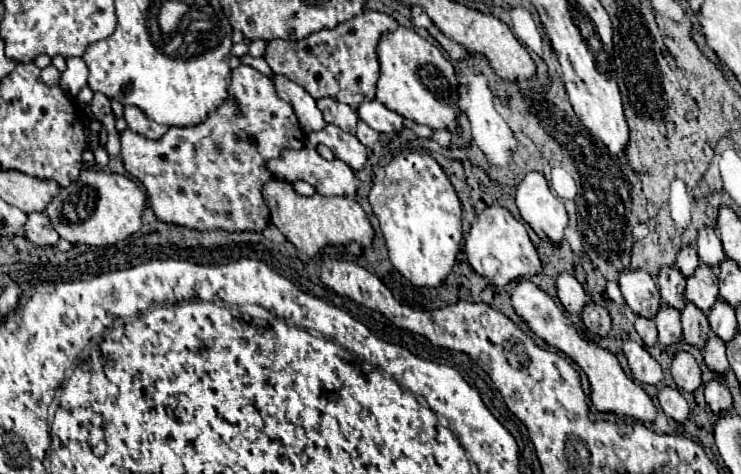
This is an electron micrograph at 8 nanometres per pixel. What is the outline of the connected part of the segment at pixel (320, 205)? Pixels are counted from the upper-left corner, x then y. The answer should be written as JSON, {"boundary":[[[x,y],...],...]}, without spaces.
{"boundary":[[[270,180],[262,188],[264,202],[270,208],[270,222],[306,256],[316,256],[330,244],[348,244],[358,242],[360,246],[370,246],[374,230],[368,222],[362,206],[348,196],[322,196],[314,194],[310,198],[300,196],[294,188],[280,180]]]}

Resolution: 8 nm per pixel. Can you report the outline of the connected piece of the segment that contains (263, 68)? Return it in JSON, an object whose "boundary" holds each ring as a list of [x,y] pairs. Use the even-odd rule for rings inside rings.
{"boundary":[[[246,54],[246,56],[242,56],[240,60],[242,60],[242,64],[248,64],[248,66],[252,66],[252,68],[260,70],[260,72],[262,72],[262,74],[266,74],[266,76],[272,76],[272,70],[270,70],[270,66],[266,64],[266,60],[264,60],[264,58],[254,58],[254,56]]]}

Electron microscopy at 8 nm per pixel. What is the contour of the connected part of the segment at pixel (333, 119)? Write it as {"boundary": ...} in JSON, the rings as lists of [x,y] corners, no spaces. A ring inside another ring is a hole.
{"boundary":[[[320,98],[320,100],[318,100],[318,108],[322,110],[326,122],[336,124],[336,126],[340,126],[342,130],[354,134],[358,116],[354,116],[354,110],[352,110],[348,104],[342,104],[342,102],[334,100],[334,98]]]}

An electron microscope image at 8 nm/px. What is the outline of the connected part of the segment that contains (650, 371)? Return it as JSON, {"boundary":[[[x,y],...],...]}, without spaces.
{"boundary":[[[626,342],[624,344],[624,354],[628,358],[630,370],[634,378],[642,384],[658,384],[662,380],[662,368],[660,364],[650,356],[644,344],[638,342]]]}

